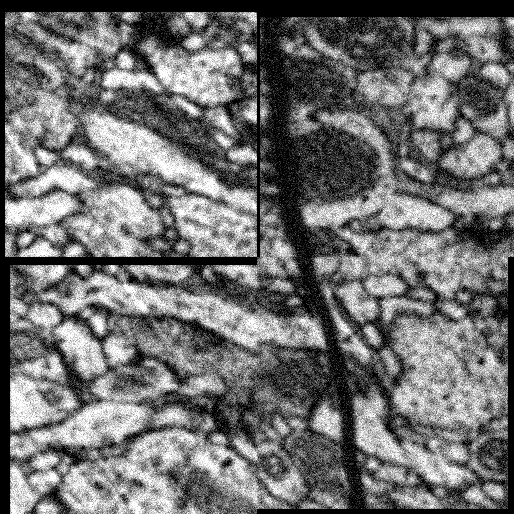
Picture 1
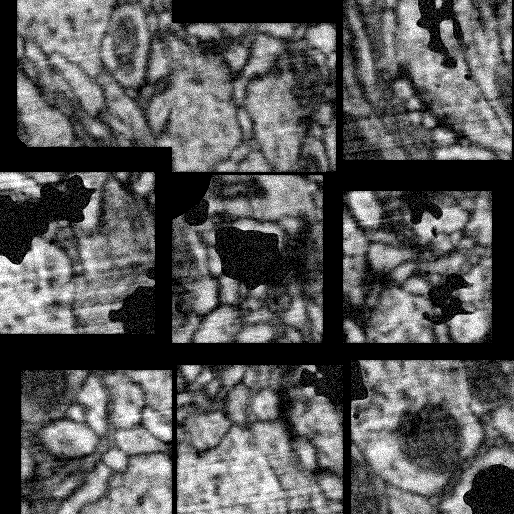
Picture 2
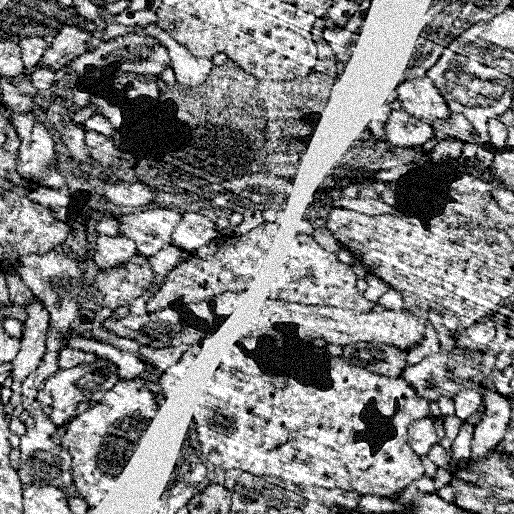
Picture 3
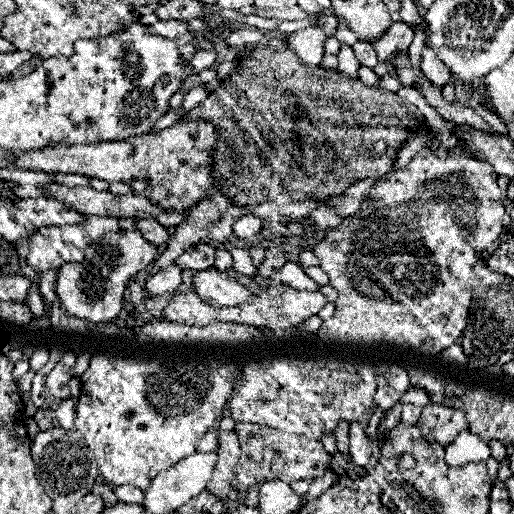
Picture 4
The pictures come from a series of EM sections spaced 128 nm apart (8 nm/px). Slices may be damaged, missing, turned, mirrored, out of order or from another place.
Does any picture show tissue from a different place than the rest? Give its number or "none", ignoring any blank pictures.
none

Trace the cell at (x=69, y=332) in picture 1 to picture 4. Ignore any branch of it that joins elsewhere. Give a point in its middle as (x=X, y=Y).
(x=353, y=0)

